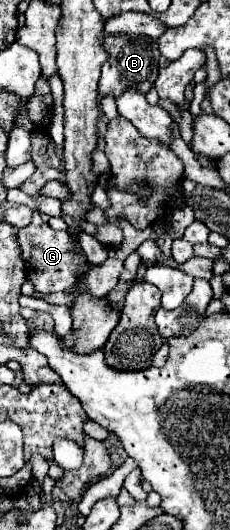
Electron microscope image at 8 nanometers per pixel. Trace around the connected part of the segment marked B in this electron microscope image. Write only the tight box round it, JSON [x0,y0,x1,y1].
[99,35,161,99]

